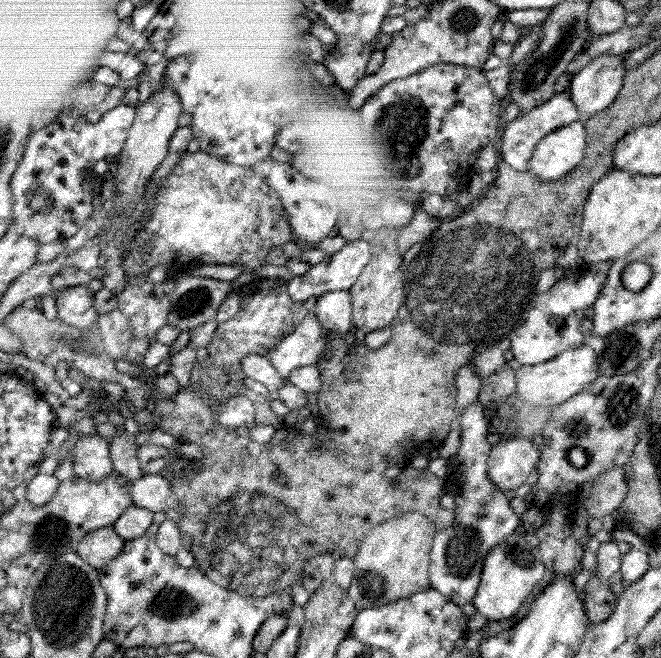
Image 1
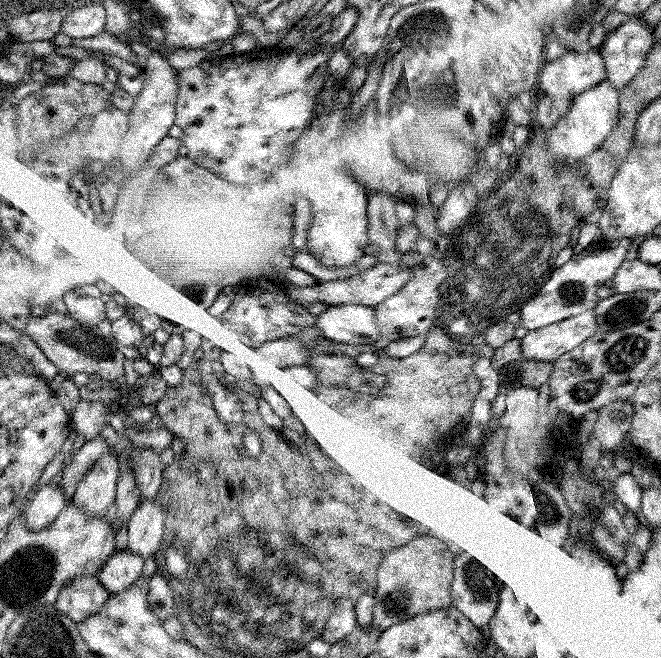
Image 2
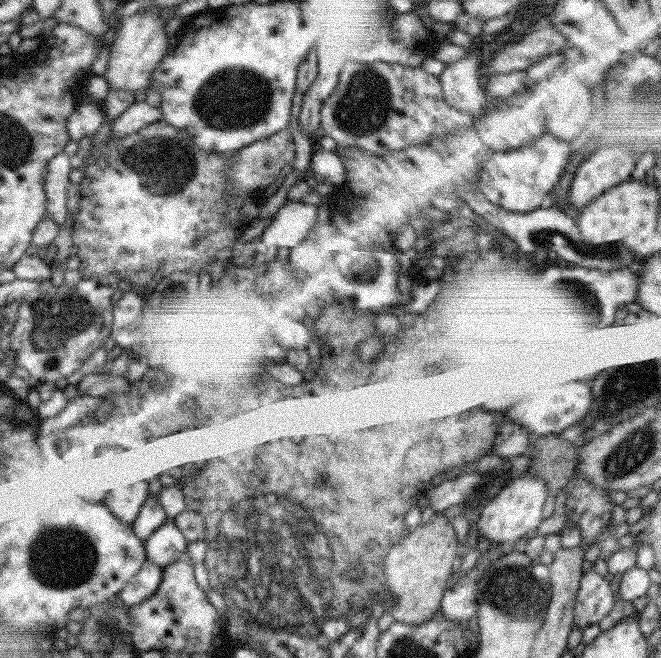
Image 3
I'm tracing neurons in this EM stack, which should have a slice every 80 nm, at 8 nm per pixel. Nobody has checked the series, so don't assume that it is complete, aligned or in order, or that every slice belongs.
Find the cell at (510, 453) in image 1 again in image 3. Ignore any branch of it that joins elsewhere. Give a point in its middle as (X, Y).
(515, 511)

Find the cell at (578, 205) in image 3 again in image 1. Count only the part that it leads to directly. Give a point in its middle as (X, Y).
(653, 150)

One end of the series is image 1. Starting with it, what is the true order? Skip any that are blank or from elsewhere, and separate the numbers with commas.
1, 2, 3

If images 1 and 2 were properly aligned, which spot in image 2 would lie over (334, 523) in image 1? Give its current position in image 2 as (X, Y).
(350, 557)

